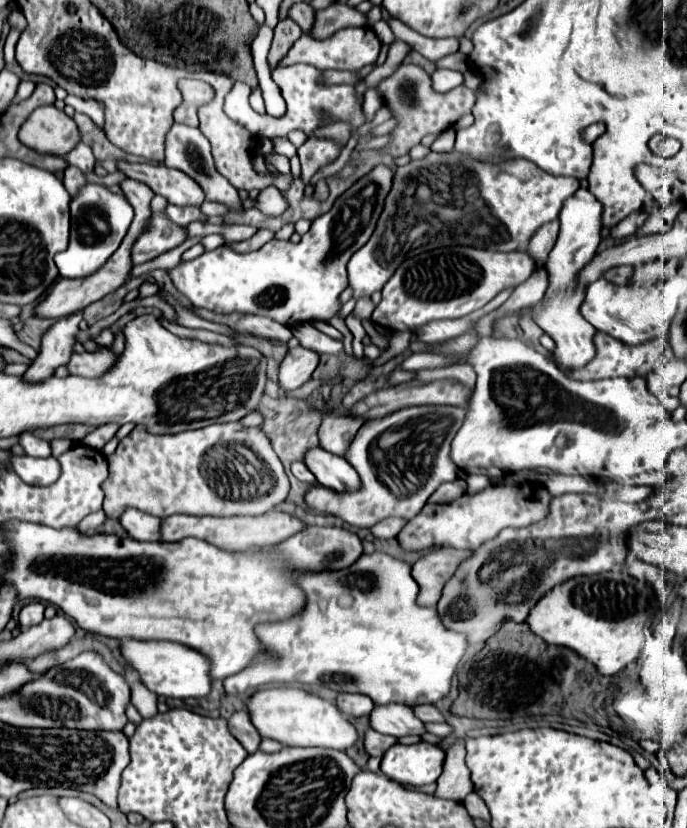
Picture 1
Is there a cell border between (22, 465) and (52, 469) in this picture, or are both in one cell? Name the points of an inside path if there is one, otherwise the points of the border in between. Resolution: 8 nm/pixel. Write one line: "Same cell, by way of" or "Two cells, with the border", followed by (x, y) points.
Same cell, by way of (35, 471)

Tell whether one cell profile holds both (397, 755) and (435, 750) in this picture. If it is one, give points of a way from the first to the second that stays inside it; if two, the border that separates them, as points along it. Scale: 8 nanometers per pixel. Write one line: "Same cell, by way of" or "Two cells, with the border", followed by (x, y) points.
Same cell, by way of (416, 758)

